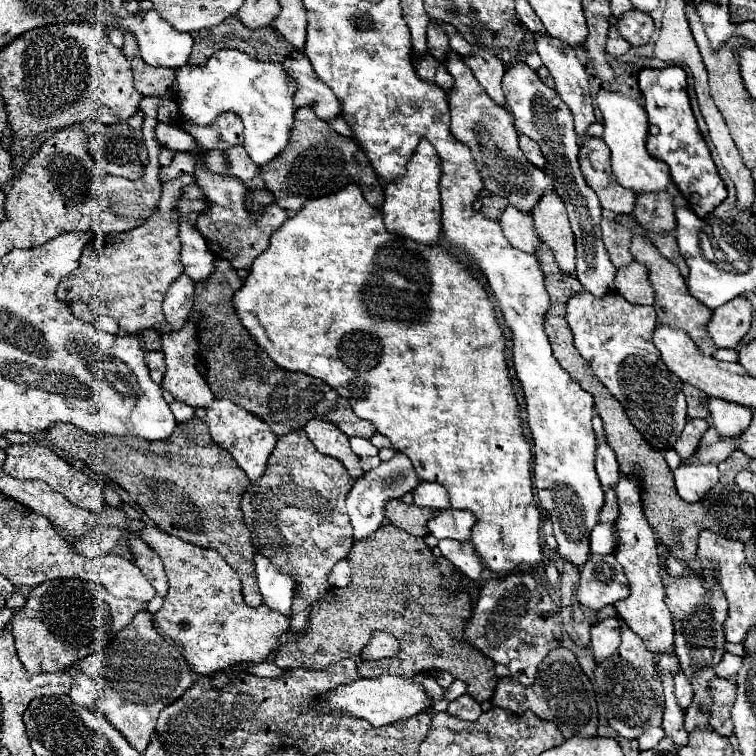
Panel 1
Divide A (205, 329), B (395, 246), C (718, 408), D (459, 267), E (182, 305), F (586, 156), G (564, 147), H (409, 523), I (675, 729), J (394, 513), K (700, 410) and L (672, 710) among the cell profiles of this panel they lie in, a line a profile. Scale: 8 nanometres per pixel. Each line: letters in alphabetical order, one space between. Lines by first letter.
A
B D
C
E
F
G
H J
I L
K

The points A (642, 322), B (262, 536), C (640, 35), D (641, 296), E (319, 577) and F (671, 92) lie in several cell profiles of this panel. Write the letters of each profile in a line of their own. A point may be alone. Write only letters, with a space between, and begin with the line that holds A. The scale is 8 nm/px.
A
B E
C
D
F

